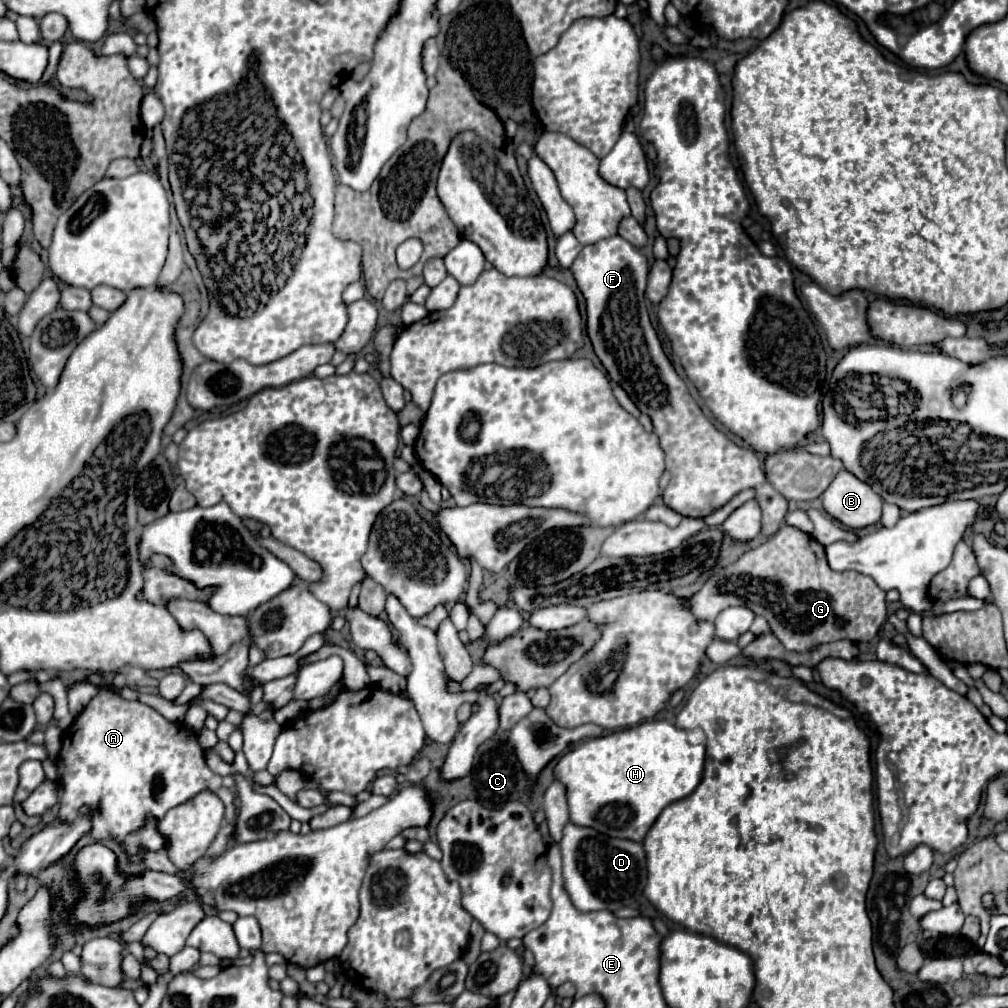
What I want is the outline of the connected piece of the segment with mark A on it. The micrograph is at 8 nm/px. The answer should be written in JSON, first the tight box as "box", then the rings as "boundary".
{"box":[57,687,213,841],"boundary":[[[101,687],[99,695],[89,701],[63,735],[63,747],[57,757],[57,781],[61,783],[59,817],[61,821],[71,821],[79,807],[99,805],[99,809],[91,815],[91,837],[121,841],[125,835],[143,827],[149,815],[161,819],[171,807],[177,807],[179,803],[195,797],[199,791],[209,789],[211,777],[213,771],[205,763],[205,753],[185,725],[169,723],[149,705],[125,701],[123,697]]]}

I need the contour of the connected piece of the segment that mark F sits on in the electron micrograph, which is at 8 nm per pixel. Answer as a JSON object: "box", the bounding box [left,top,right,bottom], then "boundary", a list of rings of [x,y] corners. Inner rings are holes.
{"box":[571,235,789,537],"boundary":[[[615,235],[585,245],[577,261],[573,261],[571,271],[587,299],[587,333],[597,357],[609,371],[611,381],[629,393],[641,413],[651,417],[655,433],[661,439],[667,471],[671,473],[671,481],[663,491],[665,505],[683,517],[707,517],[739,491],[755,489],[755,501],[761,505],[763,513],[761,535],[769,537],[777,533],[789,511],[789,501],[769,485],[757,453],[735,445],[703,415],[683,379],[663,353],[645,307],[649,275],[647,257],[629,241]]]}

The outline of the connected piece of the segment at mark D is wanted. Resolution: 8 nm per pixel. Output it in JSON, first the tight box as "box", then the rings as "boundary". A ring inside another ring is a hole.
{"box":[559,823,647,911],"boundary":[[[567,823],[563,827],[559,849],[563,859],[563,885],[579,911],[617,911],[619,907],[633,905],[641,897],[647,883],[643,843],[611,839],[595,829]]]}

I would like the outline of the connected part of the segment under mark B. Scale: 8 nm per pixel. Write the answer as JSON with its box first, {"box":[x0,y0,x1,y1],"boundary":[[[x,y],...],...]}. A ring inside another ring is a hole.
{"box":[823,471,883,529],"boundary":[[[841,471],[823,493],[825,511],[849,529],[865,529],[881,519],[883,499],[853,473]]]}

